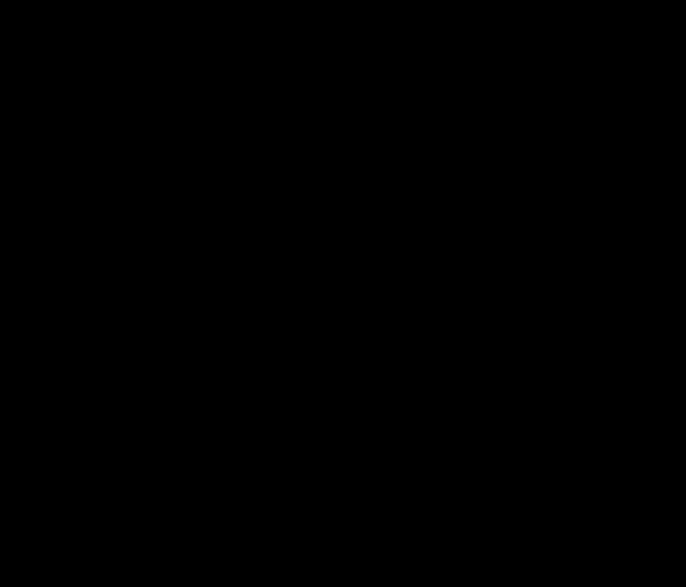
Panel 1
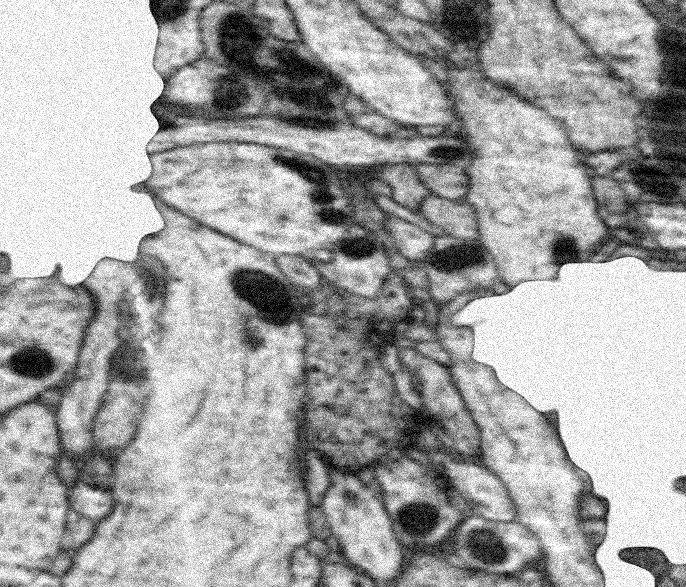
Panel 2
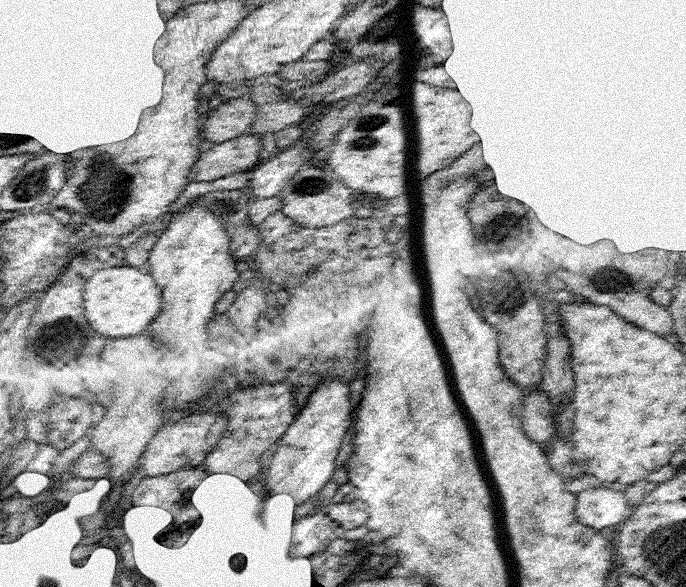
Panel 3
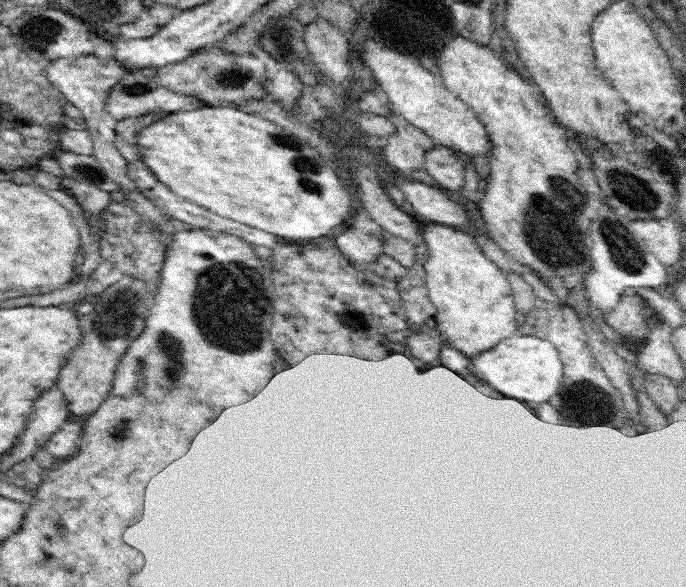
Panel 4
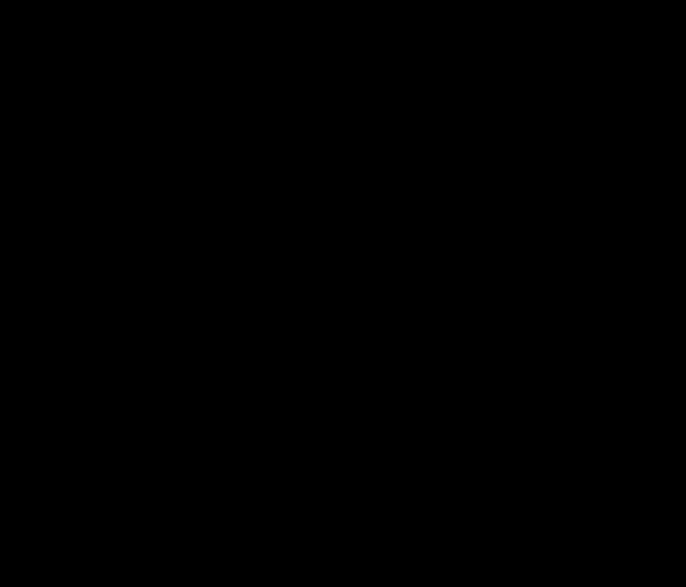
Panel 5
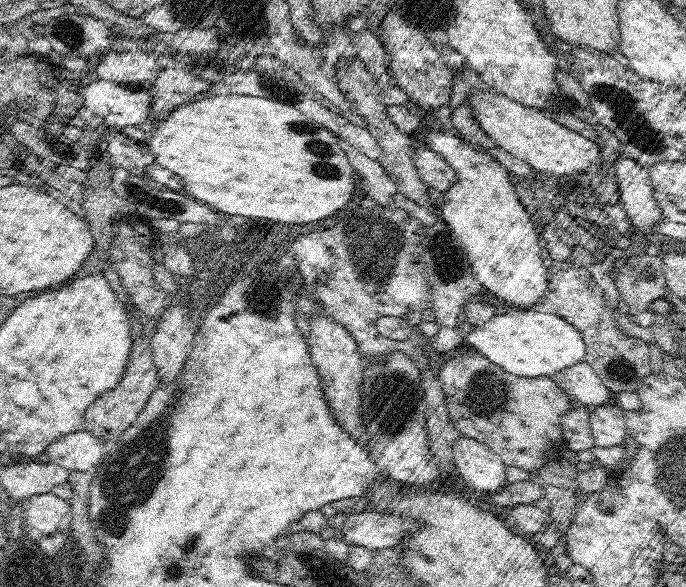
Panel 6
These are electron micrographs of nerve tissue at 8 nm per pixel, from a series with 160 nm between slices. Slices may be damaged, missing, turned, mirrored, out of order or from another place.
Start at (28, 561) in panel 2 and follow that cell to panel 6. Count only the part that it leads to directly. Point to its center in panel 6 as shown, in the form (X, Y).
(37, 375)

